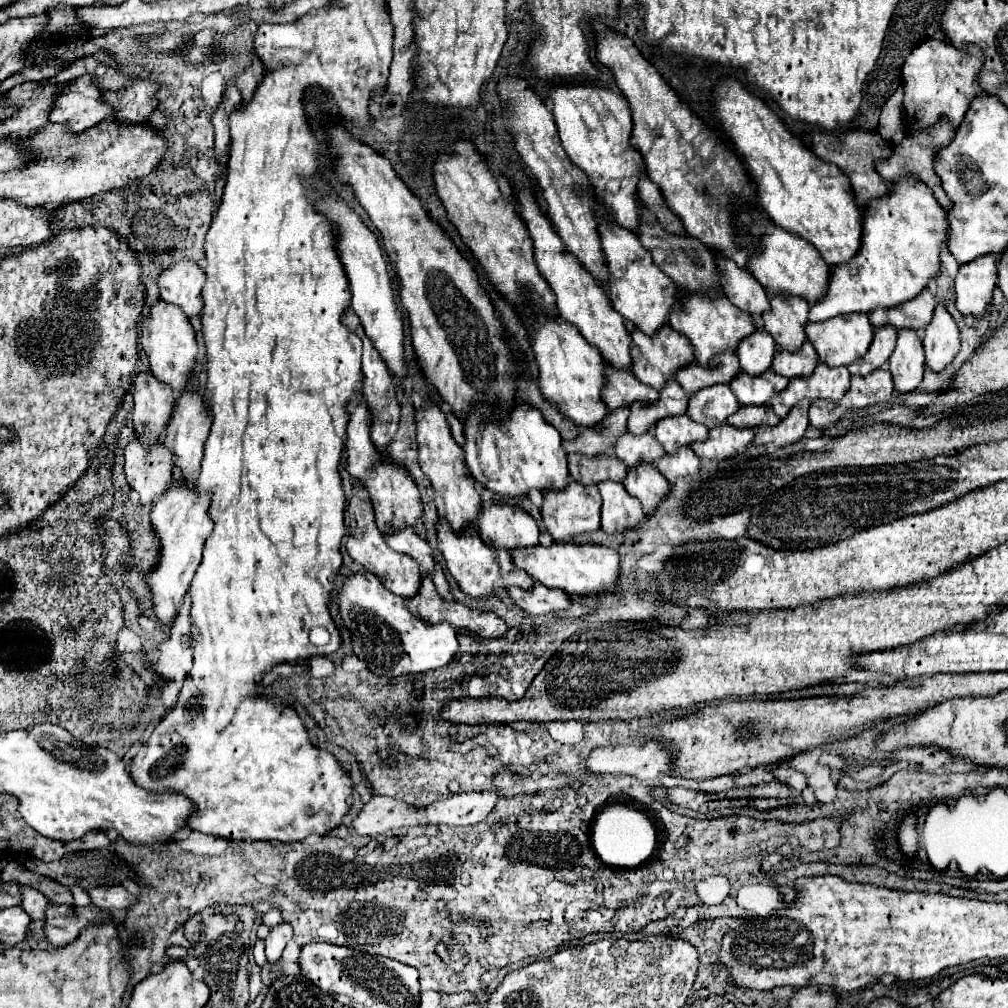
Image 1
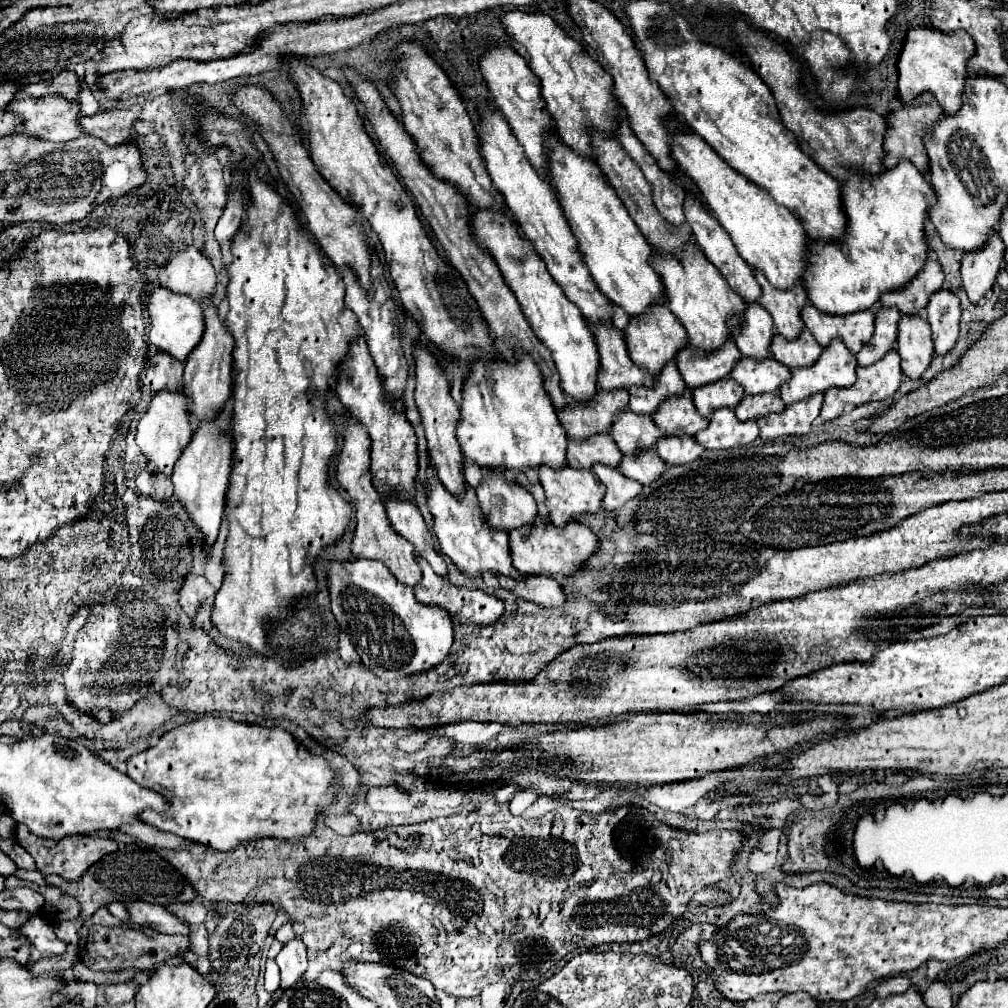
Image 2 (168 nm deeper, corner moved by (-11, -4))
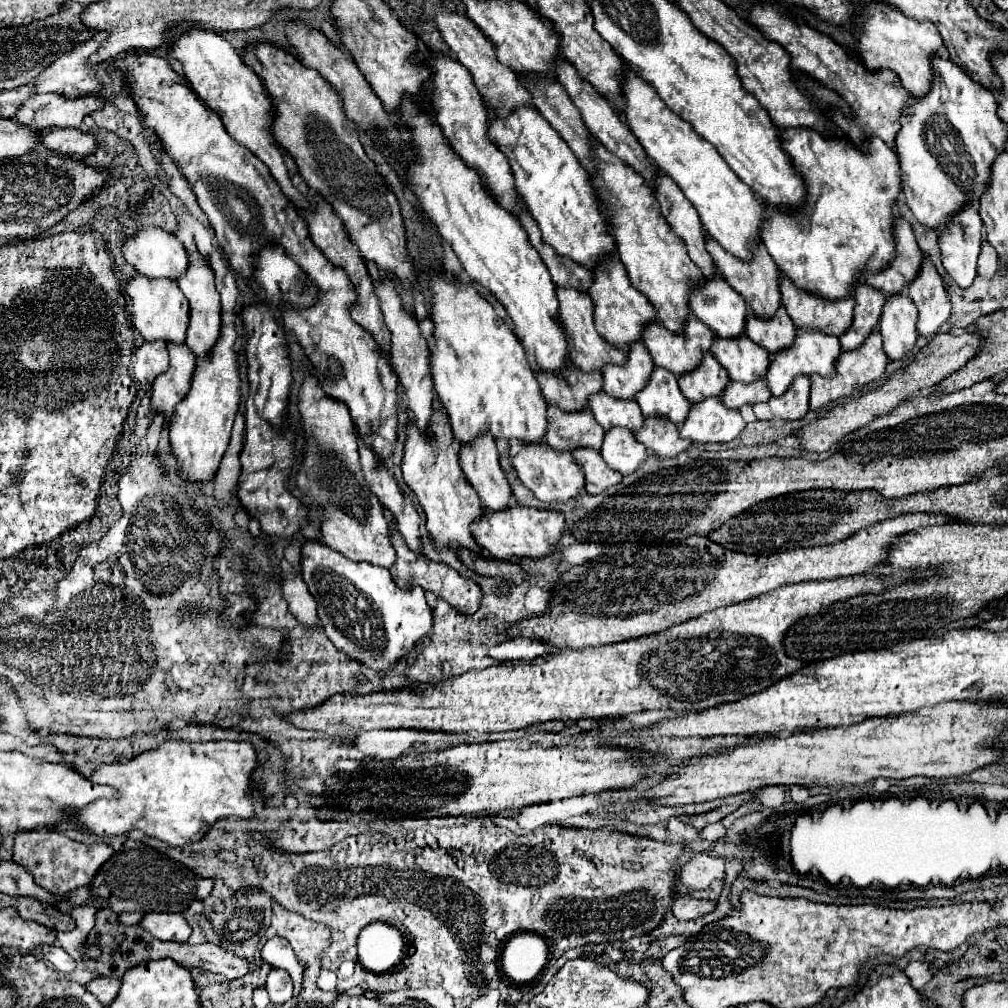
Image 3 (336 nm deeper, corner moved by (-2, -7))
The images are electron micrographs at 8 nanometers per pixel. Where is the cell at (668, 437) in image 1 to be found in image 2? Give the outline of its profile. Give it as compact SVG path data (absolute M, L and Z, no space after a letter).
M689 390L687 398L671 398L671 402L665 402L653 420L667 436L695 436L709 426L709 420L695 410Z

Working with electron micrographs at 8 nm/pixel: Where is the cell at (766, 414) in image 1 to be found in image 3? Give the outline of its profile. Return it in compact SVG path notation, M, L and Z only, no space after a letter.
M758 379L752 383L738 383L738 381L730 381L726 385L726 389L722 391L722 401L728 409L738 409L742 405L754 405L760 401L768 401L772 397L766 379Z

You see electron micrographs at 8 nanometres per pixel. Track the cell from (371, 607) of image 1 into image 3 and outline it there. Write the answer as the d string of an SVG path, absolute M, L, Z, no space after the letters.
M306 541L302 545L302 577L308 585L310 595L316 601L316 611L328 639L348 657L358 659L360 663L386 673L406 651L414 649L414 645L430 631L432 625L432 609L424 599L424 589L412 587L410 591L394 585L390 571L384 567L374 567L370 563L354 563L340 553L334 553L320 541Z

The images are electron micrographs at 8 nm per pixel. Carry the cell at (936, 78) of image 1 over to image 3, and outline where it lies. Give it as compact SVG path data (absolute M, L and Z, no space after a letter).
M870 1L866 5L866 11L870 11L870 17L864 21L864 25L854 29L854 45L860 53L862 63L872 69L890 69L898 75L902 87L910 91L912 95L928 93L930 81L932 81L932 65L930 55L936 51L942 51L944 43L942 37L932 21L918 21L914 17L906 17L900 9L884 3L884 1Z

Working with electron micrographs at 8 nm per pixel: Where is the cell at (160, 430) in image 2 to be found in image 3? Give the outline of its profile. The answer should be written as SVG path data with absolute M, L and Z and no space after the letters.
M168 343L168 355L170 355L170 367L166 373L160 373L154 383L152 383L152 407L158 409L168 421L172 419L174 407L178 405L178 401L182 401L182 397L186 397L188 389L190 389L190 381L192 381L192 373L194 373L194 353L184 345L184 343Z

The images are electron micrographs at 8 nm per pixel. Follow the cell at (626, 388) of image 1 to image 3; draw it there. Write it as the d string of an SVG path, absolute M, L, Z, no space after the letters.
M556 287L556 297L558 297L558 323L566 331L568 353L574 365L578 365L582 371L594 371L606 365L606 361L614 363L626 361L626 353L622 353L622 349L612 347L608 341L602 341L602 337L598 337L598 331L594 329L594 303L588 293L582 293L572 287Z

